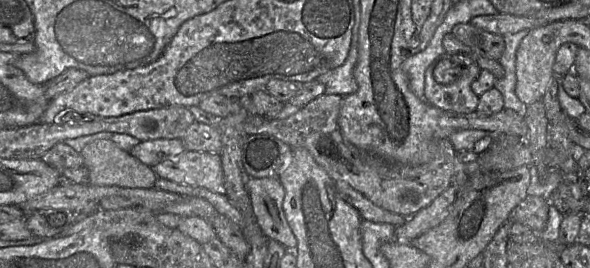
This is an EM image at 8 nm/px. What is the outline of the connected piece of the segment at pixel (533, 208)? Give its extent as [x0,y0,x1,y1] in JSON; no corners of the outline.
[509,196,550,232]

